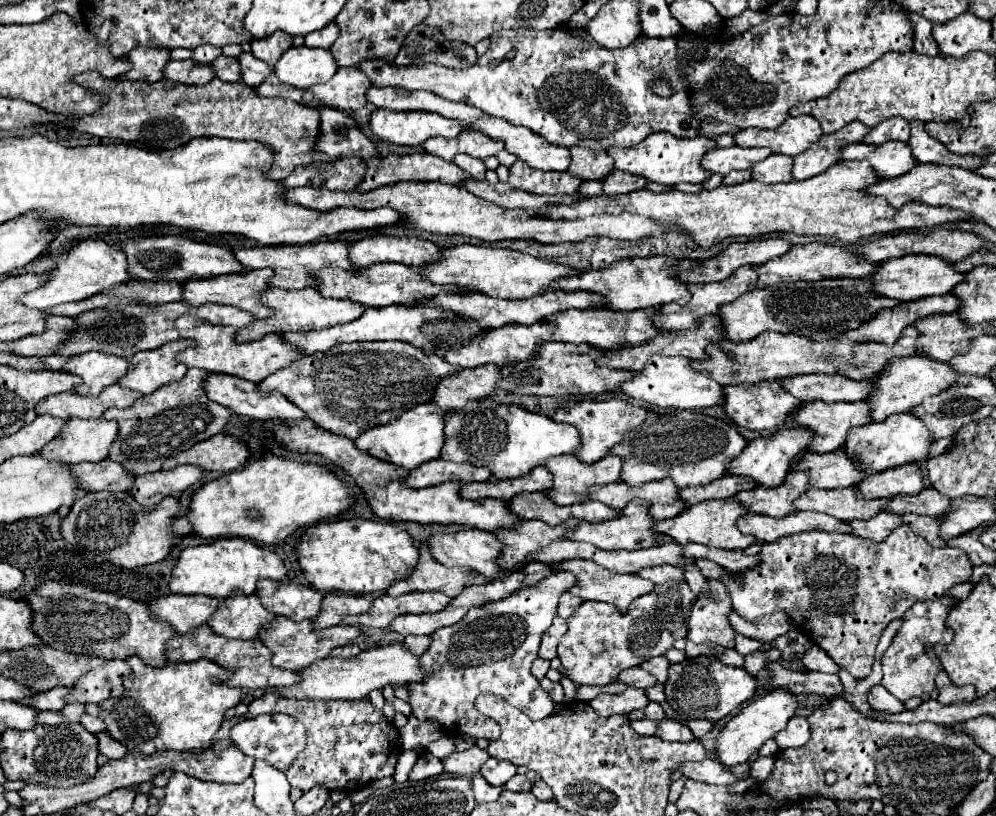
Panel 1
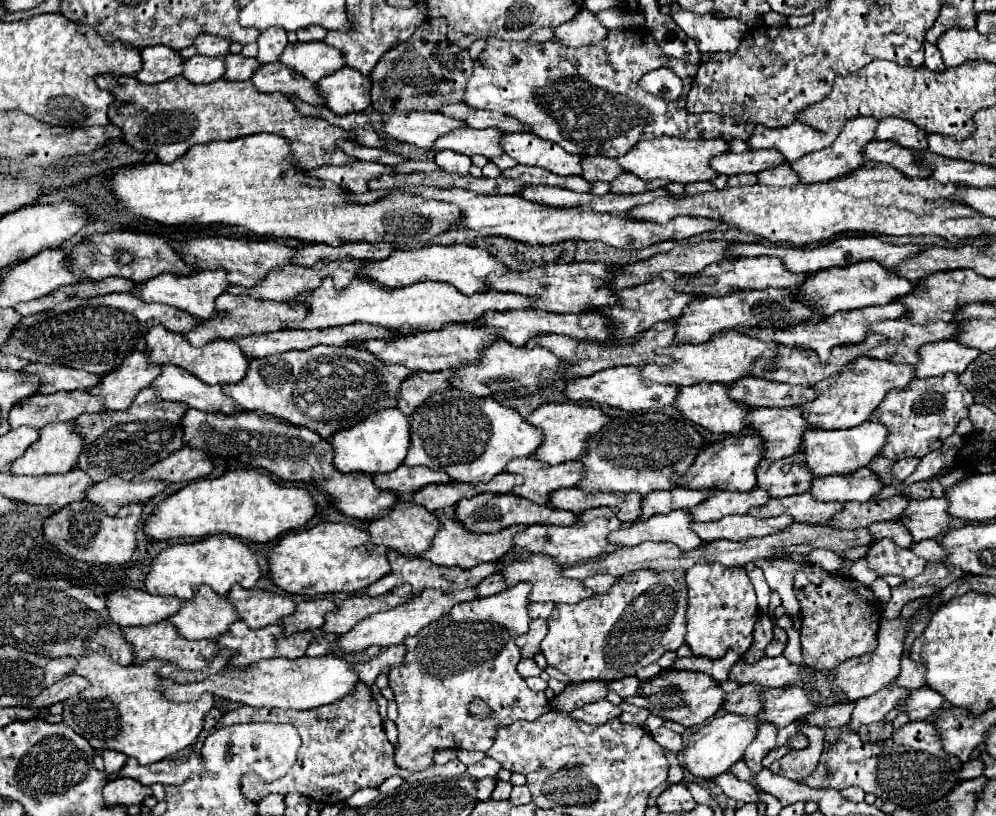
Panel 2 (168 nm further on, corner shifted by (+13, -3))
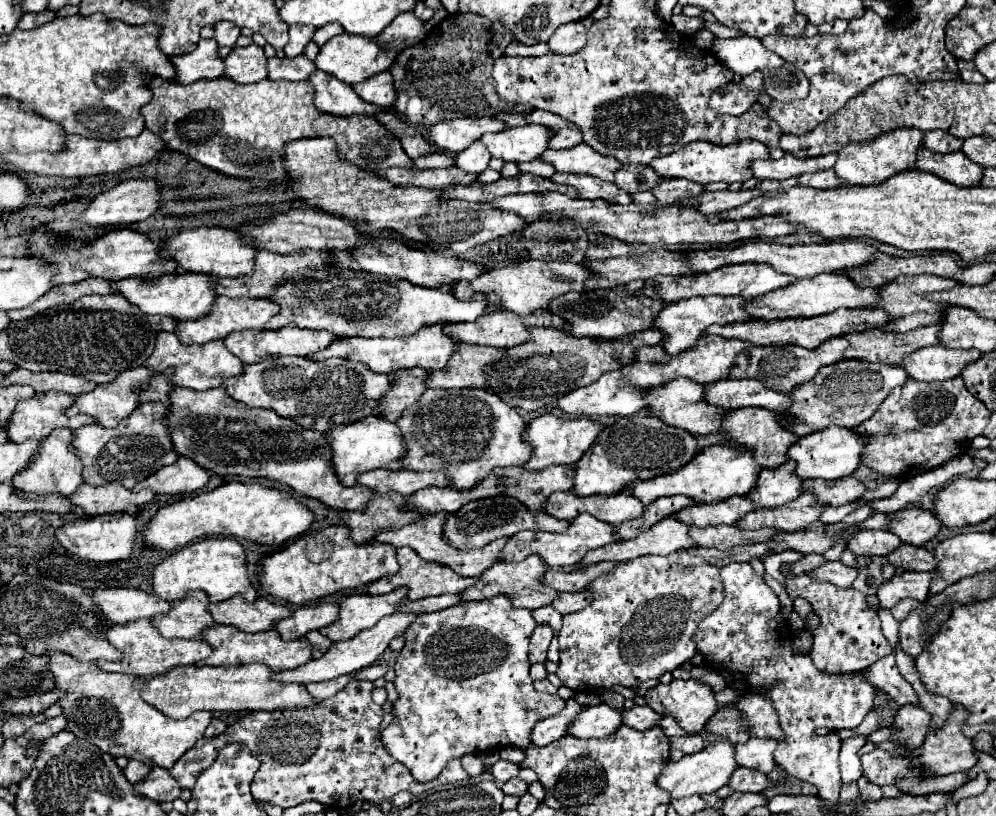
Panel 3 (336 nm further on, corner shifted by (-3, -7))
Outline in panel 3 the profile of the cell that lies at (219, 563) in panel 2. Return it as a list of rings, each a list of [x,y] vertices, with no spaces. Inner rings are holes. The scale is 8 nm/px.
[[[206,538],[196,544],[180,548],[154,568],[154,594],[168,602],[178,602],[190,590],[208,592],[212,602],[228,600],[242,594],[246,600],[256,600],[256,588],[250,582],[246,568],[246,552],[236,538]]]

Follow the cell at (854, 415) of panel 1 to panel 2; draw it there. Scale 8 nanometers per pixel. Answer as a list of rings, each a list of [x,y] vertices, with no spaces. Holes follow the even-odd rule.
[[[796,406],[748,410],[748,426],[764,440],[764,458],[780,460],[800,450],[802,434],[810,426]]]

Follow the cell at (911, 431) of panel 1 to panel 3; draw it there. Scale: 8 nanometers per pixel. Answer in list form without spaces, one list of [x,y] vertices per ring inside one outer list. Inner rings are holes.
[[[824,428],[824,432],[814,432],[804,438],[800,438],[792,448],[790,448],[790,458],[796,462],[796,474],[806,480],[806,478],[822,478],[822,480],[840,480],[844,476],[850,476],[862,462],[864,450],[868,444],[868,436],[856,434],[850,428]]]

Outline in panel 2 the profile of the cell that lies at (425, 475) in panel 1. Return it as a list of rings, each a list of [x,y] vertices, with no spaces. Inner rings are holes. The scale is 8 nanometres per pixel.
[[[398,466],[394,472],[388,472],[388,474],[376,474],[374,476],[374,484],[380,488],[380,490],[386,490],[386,492],[396,492],[396,494],[410,494],[410,492],[416,492],[420,490],[422,486],[426,484],[448,484],[450,478],[444,476],[442,470],[434,472],[426,466],[414,466],[414,468],[408,468],[408,466]]]

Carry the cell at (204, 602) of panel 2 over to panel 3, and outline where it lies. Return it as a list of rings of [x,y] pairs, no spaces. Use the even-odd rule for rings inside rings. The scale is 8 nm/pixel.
[[[202,590],[188,592],[184,600],[172,604],[172,612],[168,616],[156,616],[152,622],[164,636],[180,636],[180,638],[202,638],[202,632],[214,624],[214,618],[208,610],[208,594]]]

